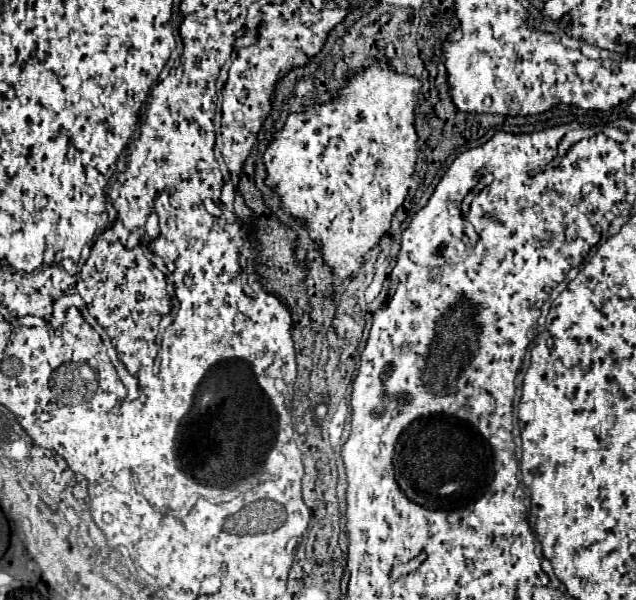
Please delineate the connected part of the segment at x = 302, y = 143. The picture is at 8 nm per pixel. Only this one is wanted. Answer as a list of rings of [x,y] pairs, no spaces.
[[[375,60],[373,66],[369,66],[365,72],[353,76],[349,80],[349,84],[343,88],[343,92],[339,92],[337,100],[329,102],[329,104],[313,104],[307,106],[305,112],[301,114],[291,114],[285,128],[281,132],[275,134],[275,140],[269,144],[269,150],[265,152],[265,166],[267,166],[267,184],[275,188],[275,192],[279,194],[283,208],[293,214],[295,218],[305,220],[307,228],[317,232],[315,240],[319,240],[321,246],[321,254],[325,258],[327,264],[331,264],[333,272],[341,278],[349,276],[353,270],[361,268],[361,258],[369,254],[369,250],[379,242],[379,238],[387,232],[389,224],[391,224],[391,216],[395,214],[395,210],[403,204],[409,184],[411,184],[411,174],[415,170],[415,160],[417,160],[417,132],[413,126],[413,104],[417,102],[417,96],[421,92],[421,82],[417,78],[411,76],[403,76],[403,74],[393,74],[387,68],[387,62],[383,60]]]

